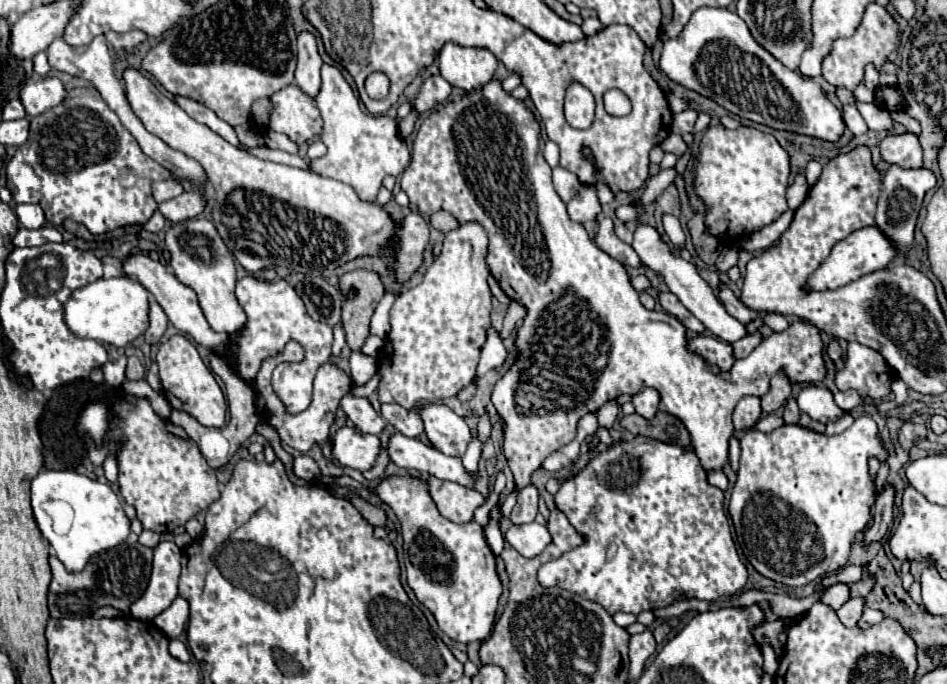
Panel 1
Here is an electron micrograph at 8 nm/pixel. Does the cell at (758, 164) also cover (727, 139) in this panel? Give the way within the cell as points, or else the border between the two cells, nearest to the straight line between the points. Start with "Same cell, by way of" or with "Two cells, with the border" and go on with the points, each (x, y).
Same cell, by way of (736, 139)

